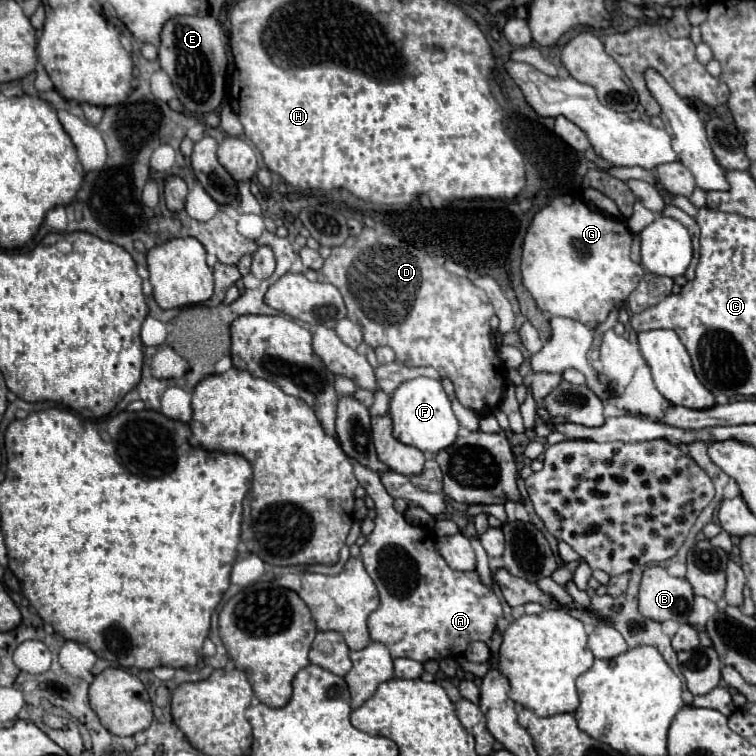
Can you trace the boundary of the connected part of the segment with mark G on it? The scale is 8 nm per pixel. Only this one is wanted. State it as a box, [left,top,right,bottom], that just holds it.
[521,194,645,328]

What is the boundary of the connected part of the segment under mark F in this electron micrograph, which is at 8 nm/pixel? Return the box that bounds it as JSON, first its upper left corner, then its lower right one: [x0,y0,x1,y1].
[389,378,459,454]

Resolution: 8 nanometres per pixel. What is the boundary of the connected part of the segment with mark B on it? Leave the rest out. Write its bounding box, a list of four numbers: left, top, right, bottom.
[639,566,693,622]

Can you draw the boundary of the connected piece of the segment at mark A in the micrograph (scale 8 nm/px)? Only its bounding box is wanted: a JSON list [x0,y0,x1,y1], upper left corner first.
[351,460,503,662]

